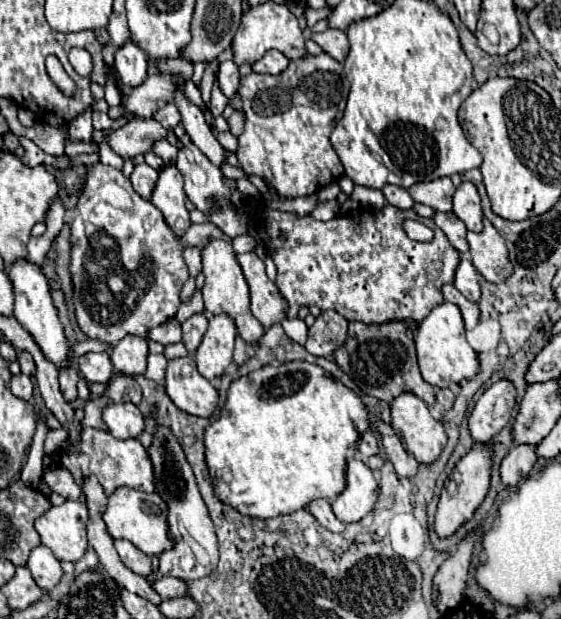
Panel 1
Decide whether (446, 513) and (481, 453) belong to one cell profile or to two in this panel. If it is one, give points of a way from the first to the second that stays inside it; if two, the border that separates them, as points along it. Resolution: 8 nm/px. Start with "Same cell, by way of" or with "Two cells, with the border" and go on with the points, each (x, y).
Same cell, by way of (452, 506)

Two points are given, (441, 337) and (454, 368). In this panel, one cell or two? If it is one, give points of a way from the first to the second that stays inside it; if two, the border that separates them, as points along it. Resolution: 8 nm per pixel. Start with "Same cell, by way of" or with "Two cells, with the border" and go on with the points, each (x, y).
Same cell, by way of (446, 365)

